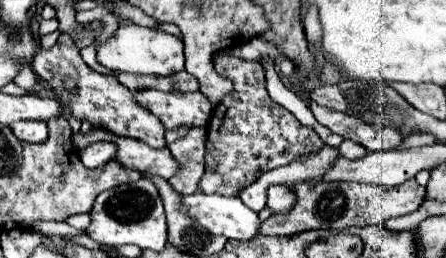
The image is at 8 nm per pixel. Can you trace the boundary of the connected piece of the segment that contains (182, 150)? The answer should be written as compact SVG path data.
M191 127L185 137L168 145L172 155L181 163L181 171L169 179L169 185L177 193L197 191L197 183L203 173L203 151L205 151L205 127Z

